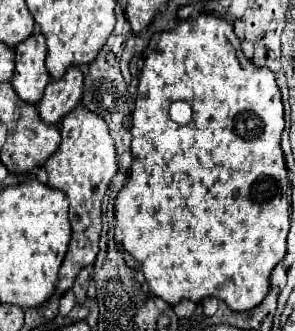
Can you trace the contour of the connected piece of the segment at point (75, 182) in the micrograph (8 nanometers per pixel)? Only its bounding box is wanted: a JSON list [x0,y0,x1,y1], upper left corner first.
[44,105,118,293]

